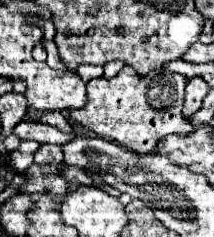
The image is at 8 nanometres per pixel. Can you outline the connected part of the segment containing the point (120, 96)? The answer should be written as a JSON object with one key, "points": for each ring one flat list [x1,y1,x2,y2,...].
{"points":[[124,65,124,69,112,79,92,79,86,85,88,103,78,111,70,111,70,117,76,125,92,131,96,137,116,141,138,155,152,153,158,141,166,135,186,135,192,131,192,123,182,117,186,83,188,77,178,73,162,69,160,73,140,77,130,65]]}

